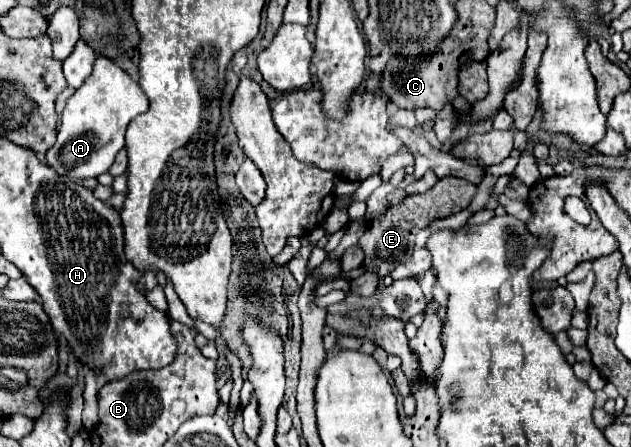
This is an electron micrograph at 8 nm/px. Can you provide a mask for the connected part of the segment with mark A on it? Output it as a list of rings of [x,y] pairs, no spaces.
[[[96,57],[94,71],[84,85],[68,99],[56,143],[46,151],[46,163],[62,177],[72,181],[84,181],[106,173],[114,163],[116,153],[124,147],[124,133],[128,123],[148,109],[148,97],[140,85],[130,79],[108,57]]]

